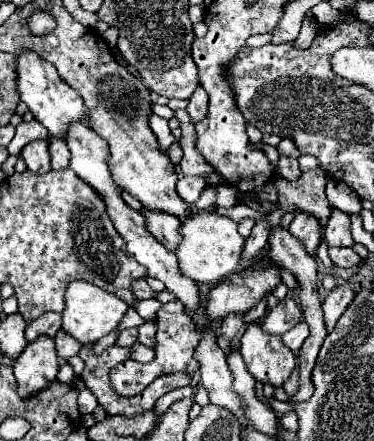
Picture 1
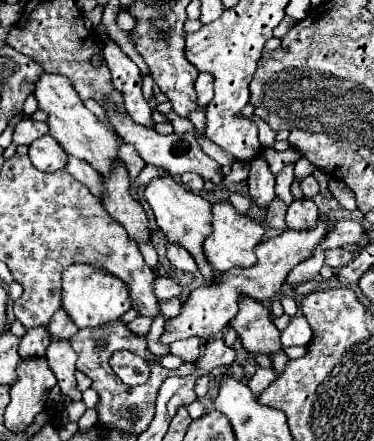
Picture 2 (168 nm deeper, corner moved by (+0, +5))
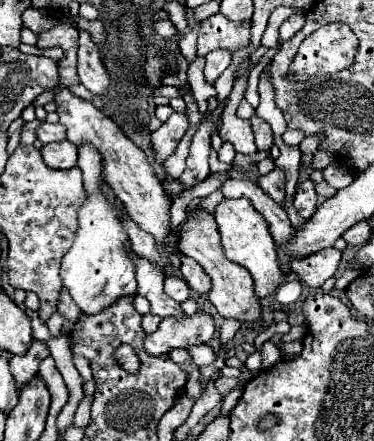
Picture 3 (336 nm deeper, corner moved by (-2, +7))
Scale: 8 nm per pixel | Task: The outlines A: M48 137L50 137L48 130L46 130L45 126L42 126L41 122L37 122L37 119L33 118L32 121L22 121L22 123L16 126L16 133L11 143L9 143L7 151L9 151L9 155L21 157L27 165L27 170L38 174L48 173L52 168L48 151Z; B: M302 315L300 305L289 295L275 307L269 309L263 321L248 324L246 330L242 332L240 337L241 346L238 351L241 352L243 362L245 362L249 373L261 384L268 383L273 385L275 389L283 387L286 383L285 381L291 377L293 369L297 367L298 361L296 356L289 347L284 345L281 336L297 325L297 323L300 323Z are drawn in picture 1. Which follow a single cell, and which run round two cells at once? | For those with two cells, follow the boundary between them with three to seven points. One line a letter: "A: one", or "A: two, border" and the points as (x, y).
A: two, border (46, 139), (32, 140), (18, 155)
B: two, border (259, 321), (260, 327), (263, 330), (280, 336)

